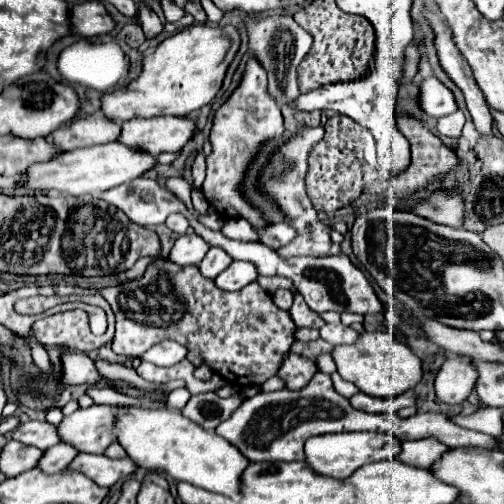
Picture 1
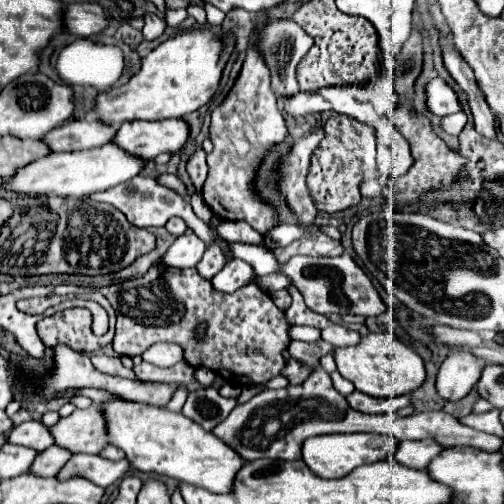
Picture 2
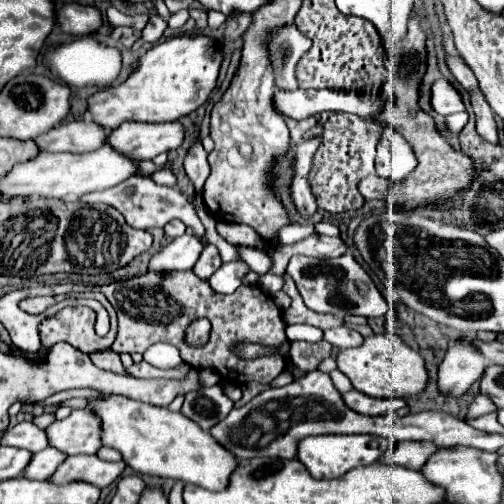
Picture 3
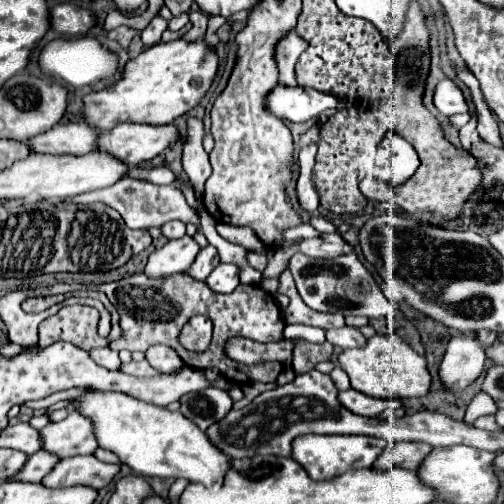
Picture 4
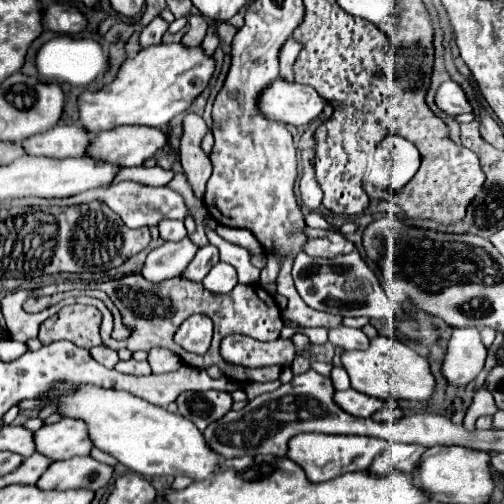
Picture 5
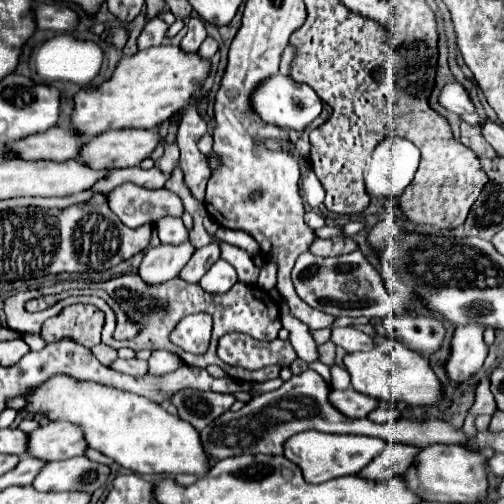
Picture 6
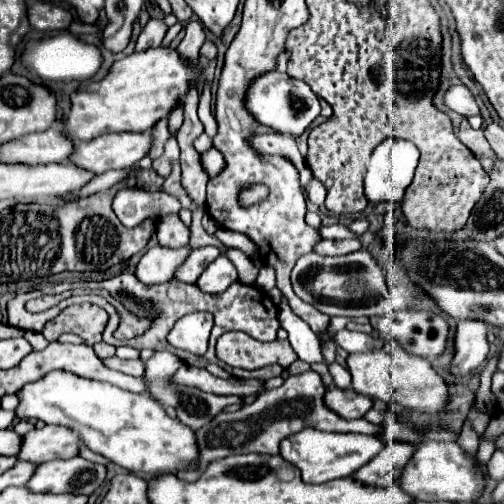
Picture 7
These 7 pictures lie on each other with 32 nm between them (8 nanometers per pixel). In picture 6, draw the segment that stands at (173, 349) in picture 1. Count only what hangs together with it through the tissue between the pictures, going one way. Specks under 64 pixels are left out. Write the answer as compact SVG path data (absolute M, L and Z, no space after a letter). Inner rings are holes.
M154 350L152 356L148 358L148 366L150 366L150 374L158 374L158 376L180 368L178 356L168 352L168 350Z

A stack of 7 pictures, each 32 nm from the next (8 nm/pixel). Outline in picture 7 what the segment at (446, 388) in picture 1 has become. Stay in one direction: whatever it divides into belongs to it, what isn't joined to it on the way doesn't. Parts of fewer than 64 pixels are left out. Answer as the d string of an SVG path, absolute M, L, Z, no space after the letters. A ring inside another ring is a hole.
M460 322L456 326L454 336L454 358L450 364L450 372L460 378L472 376L488 356L488 342L486 342L488 324L480 322Z

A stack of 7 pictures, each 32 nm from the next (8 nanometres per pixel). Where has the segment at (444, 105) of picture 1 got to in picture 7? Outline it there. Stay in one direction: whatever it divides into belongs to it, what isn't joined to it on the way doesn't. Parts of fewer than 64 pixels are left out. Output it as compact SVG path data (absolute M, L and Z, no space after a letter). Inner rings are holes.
M456 84L456 86L450 86L444 94L444 104L458 112L458 114L464 114L464 116L470 116L470 114L478 114L478 104L472 96L472 92L464 86L464 84Z

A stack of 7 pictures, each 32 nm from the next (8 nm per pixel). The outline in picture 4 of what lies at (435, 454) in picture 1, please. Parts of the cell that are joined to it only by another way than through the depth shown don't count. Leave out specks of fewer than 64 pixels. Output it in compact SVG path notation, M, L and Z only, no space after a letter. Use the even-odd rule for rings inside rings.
M400 442L400 444L390 444L390 448L374 462L378 468L408 468L408 470L418 470L428 452L432 450L430 444L422 442Z

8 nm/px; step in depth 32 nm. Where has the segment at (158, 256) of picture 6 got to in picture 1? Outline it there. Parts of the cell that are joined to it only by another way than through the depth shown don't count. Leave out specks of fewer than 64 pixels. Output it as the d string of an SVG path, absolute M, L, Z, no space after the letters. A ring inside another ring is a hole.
M184 234L174 242L174 248L168 256L168 260L180 264L180 266L196 266L208 252L210 244L198 236L198 234Z

